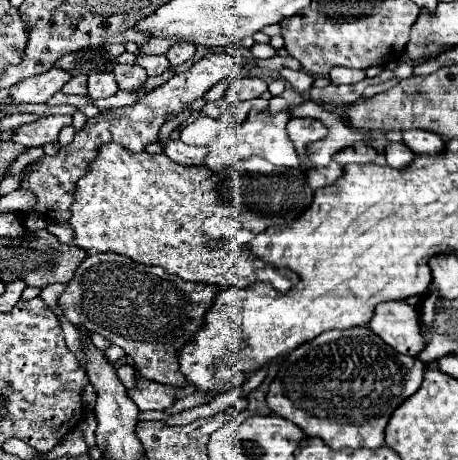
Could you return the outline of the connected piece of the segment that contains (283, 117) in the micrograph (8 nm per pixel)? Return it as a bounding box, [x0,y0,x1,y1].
[205,110,301,170]

